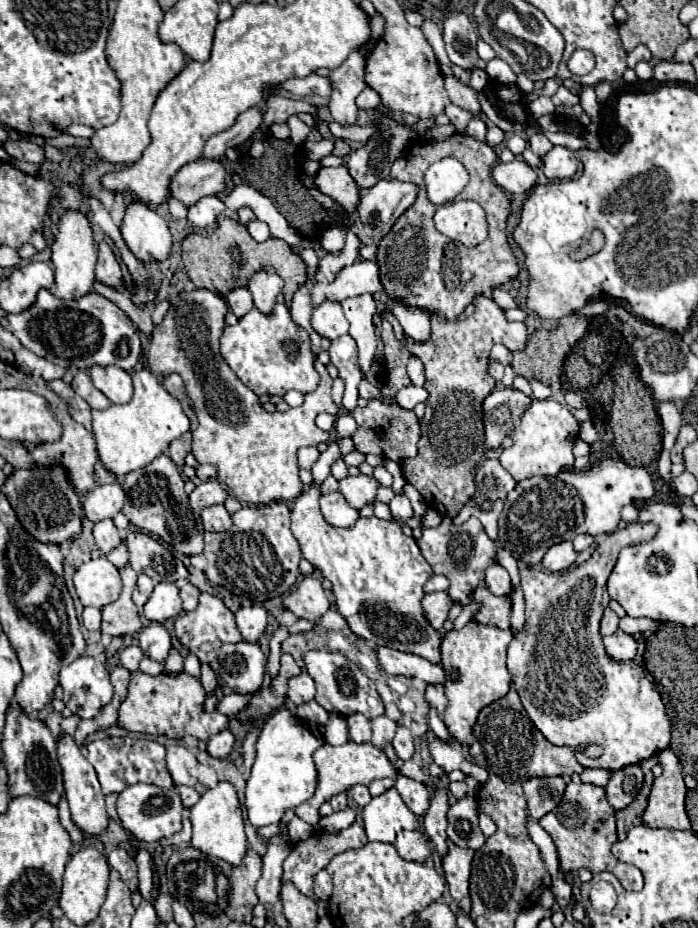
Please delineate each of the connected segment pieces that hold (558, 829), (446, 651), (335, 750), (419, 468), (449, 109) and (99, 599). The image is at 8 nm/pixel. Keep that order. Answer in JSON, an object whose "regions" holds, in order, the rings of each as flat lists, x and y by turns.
{"regions":[[[570,782,566,786,562,802,540,820,540,826,552,836,564,872,588,868,592,874,598,874,606,870,612,872,626,890,642,890,644,886,642,872,632,864,620,862,610,852,610,846,618,838,616,838,614,808,608,804,604,788,594,784,584,784,584,782]],[[468,622,462,630,452,630,442,640,442,668,458,672,458,682,446,682,444,694,448,706,442,712,442,720,452,736,452,742,468,746,472,740,472,726,478,718,478,712,506,696,510,690,510,674,506,668,506,648,512,640,512,630,500,630,496,626,486,626,478,622]],[[346,742,342,746,330,746,324,744,314,752,314,766,318,770,318,784,316,784,316,792,310,800,302,802,300,806,296,806,296,816,302,818,304,822,308,822,310,826,318,824,318,808,322,802,330,800,334,794,344,792,356,784,370,784,372,780,378,778,396,778,396,766,386,758,386,754,378,748,374,748,372,744,356,744,356,742]],[[478,296,478,298,474,298,474,302,462,312,462,320,444,320,442,316,438,316,438,314,432,314,432,338,426,342,426,344,416,344,416,342,406,342,406,346,408,346,408,350,412,352,412,354,416,354,422,362,424,362,424,366,426,366,426,390,430,392,430,396,428,396,428,400,426,400,426,414,424,414,424,418,422,418,422,438,420,438,420,442,418,442,418,456,416,458,408,458,408,460,404,460,402,462,402,474,404,474,404,478,406,478,406,482,408,484,412,484,420,494,422,494,422,498,424,498,424,502,428,504,428,508,432,508,432,510,436,510,436,512,440,512,442,516,448,516,448,518,452,518,452,516,456,516,462,508,464,508,464,504,474,496,474,466,482,460,482,456,484,456,484,426,482,426,482,400,494,390,494,378,488,374,488,354,490,354,490,350,492,350,492,346,494,344,504,344,508,348,510,352,520,351,525,347,526,342,528,341,528,332,526,332,526,324,524,322,508,322,506,320,506,316,504,316,504,310,492,300,492,298,488,298,488,296]],[[450,103,445,108,445,114,449,117,450,121,455,125,457,132,464,133,472,119,472,116,466,112,465,110,462,110,462,108]],[[106,556,82,564,74,574,74,586,80,602,94,608,114,602,122,590,120,572]]]}

